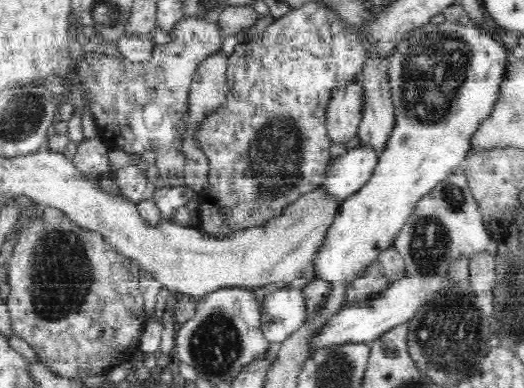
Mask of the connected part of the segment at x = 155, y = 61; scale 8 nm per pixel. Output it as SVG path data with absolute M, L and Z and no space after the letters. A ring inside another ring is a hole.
M189 16L177 21L170 32L171 41L154 46L151 58L130 63L121 57L86 53L75 72L87 97L98 136L109 151L119 149L141 157L144 167L155 166L164 186L183 186L186 157L181 154L187 126L187 99L192 76L201 61L221 51L217 21Z

